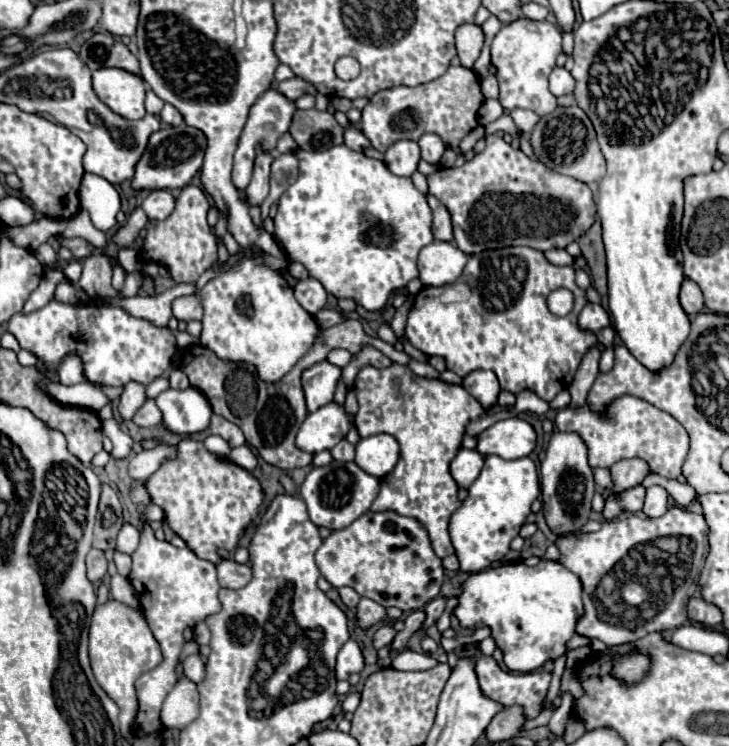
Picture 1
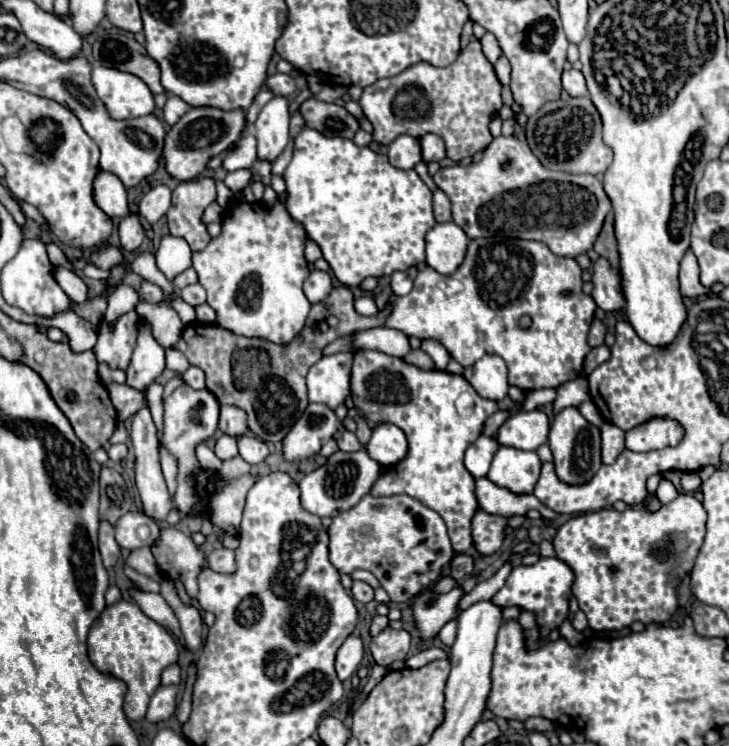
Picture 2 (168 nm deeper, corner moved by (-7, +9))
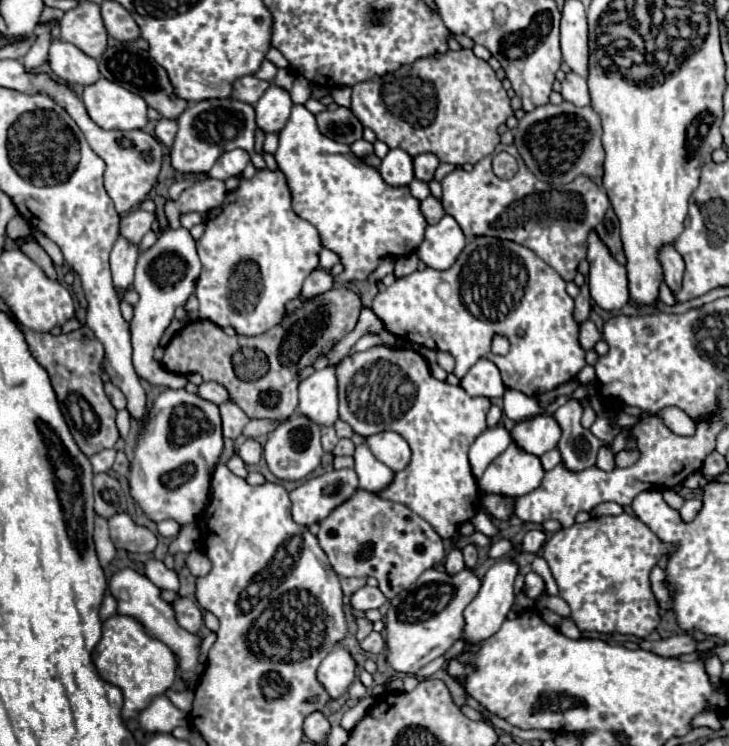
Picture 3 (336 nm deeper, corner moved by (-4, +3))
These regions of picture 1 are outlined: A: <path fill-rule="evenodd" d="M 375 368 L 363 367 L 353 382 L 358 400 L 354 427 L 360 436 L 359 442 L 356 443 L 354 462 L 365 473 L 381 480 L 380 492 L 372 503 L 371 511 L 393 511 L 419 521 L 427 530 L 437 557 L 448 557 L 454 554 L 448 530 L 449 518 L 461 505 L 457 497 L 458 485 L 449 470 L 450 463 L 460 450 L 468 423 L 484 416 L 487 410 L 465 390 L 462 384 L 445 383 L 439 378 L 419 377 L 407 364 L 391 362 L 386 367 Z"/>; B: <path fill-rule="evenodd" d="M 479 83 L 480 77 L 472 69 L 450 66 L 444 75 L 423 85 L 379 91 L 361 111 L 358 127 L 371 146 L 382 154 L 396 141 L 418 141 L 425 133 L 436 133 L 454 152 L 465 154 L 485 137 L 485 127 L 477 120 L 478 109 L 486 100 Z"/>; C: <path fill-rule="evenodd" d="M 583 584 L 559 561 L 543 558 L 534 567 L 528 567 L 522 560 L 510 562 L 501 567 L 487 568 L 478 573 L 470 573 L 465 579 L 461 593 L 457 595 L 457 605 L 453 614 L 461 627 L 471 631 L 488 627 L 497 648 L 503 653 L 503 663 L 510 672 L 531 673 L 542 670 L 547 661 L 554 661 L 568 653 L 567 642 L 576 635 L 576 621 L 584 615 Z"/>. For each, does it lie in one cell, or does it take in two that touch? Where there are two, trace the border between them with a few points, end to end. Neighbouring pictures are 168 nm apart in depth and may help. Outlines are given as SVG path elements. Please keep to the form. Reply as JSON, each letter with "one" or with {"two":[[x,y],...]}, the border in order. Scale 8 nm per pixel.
{"A":{"two":[[360,438],[377,433],[388,433],[398,443],[398,461],[381,479]]},"B":{"two":[[478,125],[458,143],[460,152]]},"C":"one"}

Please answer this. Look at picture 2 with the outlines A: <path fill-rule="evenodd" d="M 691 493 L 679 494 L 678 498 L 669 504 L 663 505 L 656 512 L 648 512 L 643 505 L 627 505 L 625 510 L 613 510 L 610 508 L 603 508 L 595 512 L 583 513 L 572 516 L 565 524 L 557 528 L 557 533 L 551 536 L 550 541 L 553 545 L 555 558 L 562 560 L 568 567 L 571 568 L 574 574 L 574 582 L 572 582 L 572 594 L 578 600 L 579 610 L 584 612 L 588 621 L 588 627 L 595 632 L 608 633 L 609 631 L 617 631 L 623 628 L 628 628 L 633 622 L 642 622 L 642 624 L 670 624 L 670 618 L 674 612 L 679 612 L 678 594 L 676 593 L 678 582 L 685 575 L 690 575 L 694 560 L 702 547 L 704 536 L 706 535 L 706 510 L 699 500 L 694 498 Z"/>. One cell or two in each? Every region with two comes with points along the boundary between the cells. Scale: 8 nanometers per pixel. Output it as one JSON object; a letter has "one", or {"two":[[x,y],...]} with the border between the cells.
{"A":"one"}

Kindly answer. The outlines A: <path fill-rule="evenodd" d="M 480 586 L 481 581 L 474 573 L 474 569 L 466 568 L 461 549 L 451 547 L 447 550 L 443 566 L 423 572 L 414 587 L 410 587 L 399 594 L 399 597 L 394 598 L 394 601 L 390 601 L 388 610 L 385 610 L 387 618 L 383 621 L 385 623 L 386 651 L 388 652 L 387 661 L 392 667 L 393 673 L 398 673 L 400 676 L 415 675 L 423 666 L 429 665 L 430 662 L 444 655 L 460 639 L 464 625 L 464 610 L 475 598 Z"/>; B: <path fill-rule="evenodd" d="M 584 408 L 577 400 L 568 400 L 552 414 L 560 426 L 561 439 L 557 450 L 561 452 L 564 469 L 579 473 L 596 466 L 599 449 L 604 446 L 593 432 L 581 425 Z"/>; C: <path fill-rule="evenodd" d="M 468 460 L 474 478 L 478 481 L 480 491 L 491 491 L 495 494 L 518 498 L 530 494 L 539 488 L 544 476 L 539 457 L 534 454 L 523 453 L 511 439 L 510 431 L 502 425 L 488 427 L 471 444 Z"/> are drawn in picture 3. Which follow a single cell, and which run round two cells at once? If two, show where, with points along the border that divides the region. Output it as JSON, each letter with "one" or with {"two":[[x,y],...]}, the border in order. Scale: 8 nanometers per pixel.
{"A":{"two":[[443,566],[451,575],[465,568]]},"B":"one","C":{"two":[[511,440],[484,469],[478,481]]}}

